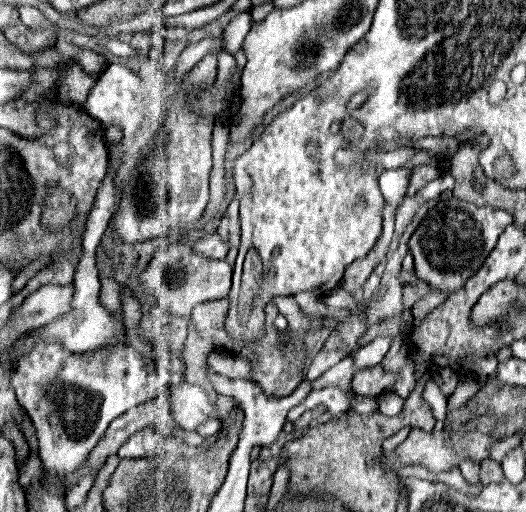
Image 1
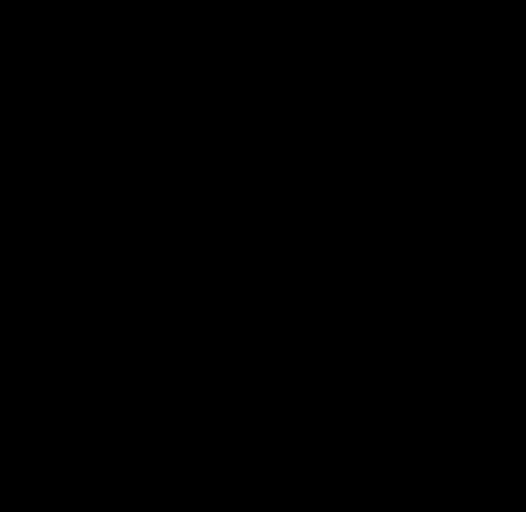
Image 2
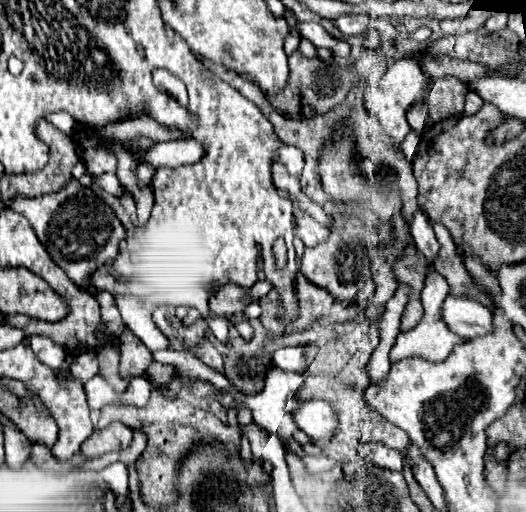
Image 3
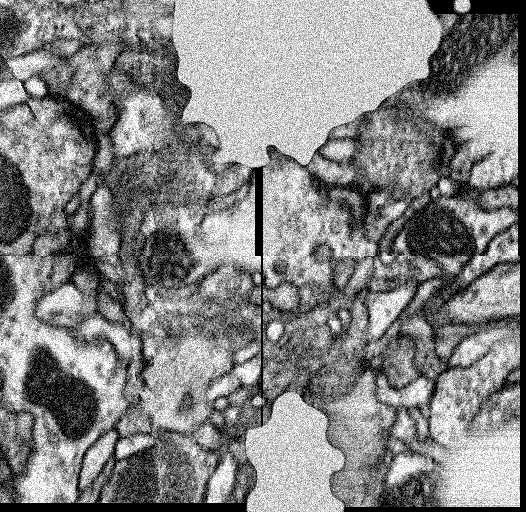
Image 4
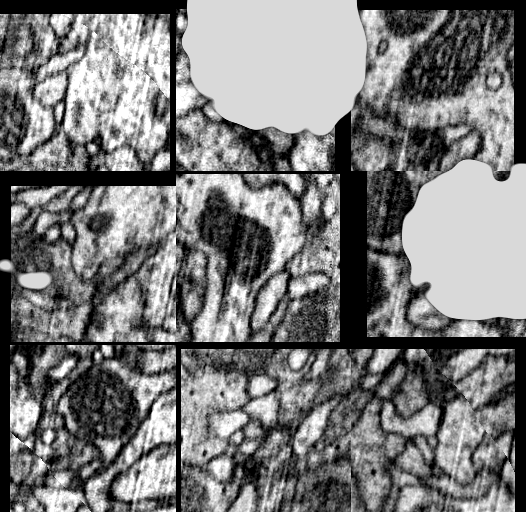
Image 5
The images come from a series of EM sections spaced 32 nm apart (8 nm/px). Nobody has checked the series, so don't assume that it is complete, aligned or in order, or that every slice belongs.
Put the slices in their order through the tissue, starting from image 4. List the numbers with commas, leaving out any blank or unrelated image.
4, 5, 3, 1

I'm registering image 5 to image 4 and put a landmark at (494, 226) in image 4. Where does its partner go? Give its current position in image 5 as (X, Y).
(156, 389)

